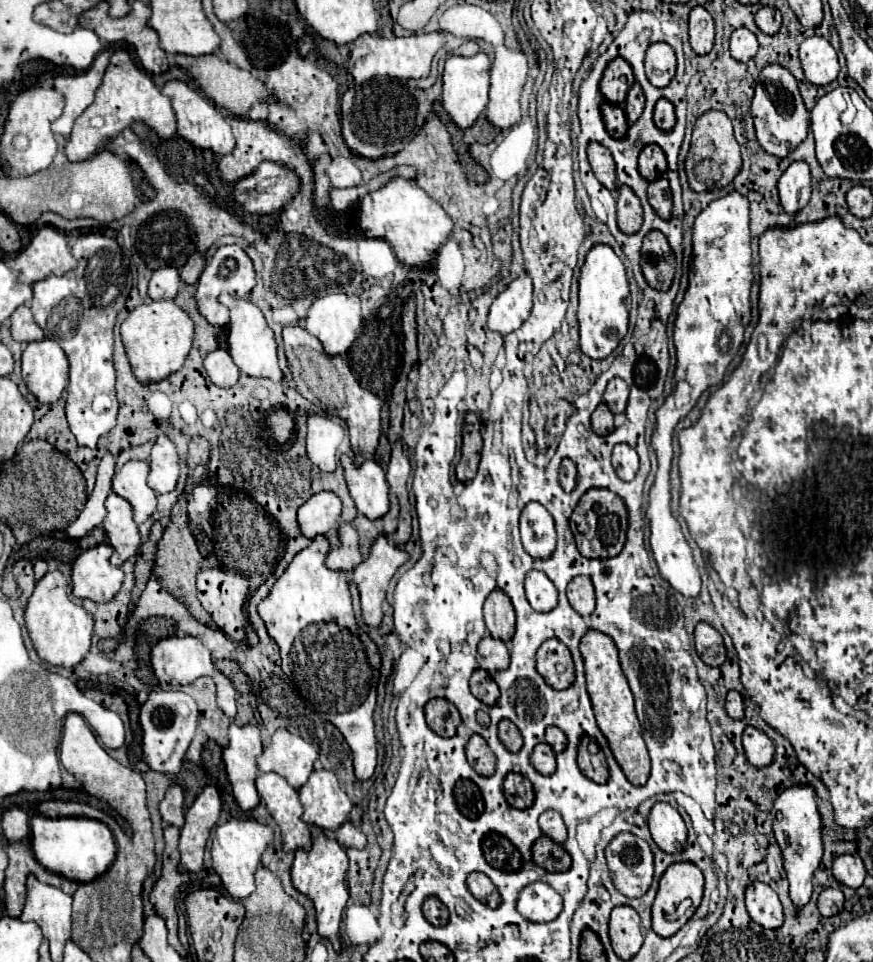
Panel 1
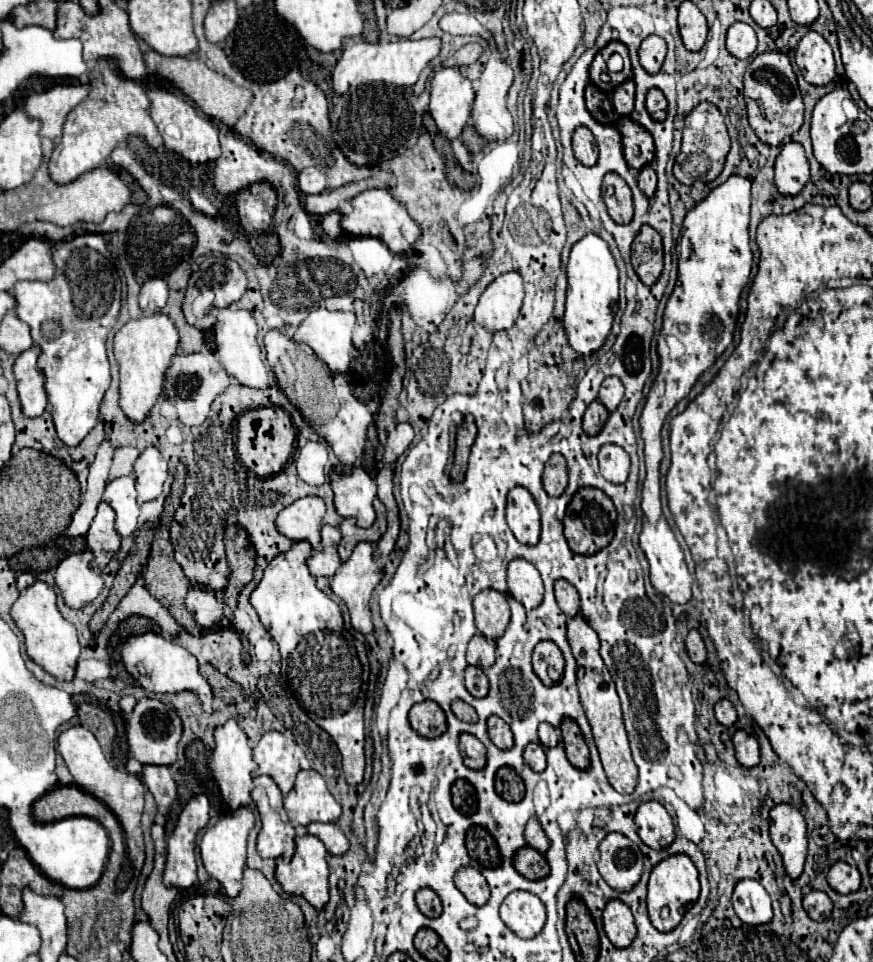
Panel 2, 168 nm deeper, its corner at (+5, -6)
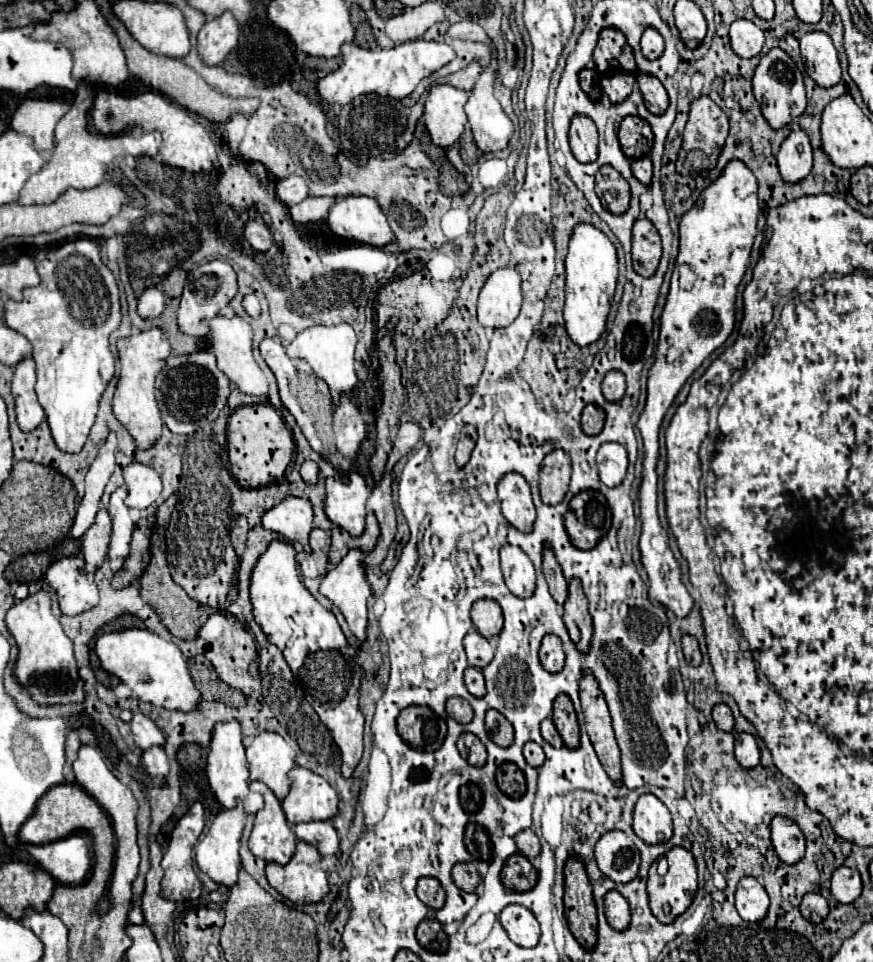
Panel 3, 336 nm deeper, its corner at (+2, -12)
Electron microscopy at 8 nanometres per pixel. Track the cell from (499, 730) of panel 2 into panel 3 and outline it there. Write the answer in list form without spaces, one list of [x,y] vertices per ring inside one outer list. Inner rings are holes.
[[[497,709],[487,711],[485,729],[487,729],[491,741],[497,743],[499,747],[509,747],[513,743],[513,727],[505,719],[505,715],[501,715]]]

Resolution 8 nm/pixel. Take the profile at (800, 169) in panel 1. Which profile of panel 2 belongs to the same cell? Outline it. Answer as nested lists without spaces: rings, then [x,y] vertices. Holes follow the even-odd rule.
[[[786,143],[776,159],[774,185],[782,195],[794,197],[804,189],[808,179],[810,179],[810,169],[802,145]]]

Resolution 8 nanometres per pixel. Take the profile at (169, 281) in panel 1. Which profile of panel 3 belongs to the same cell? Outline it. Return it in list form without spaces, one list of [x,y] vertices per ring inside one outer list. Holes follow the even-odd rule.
[[[149,287],[143,291],[143,295],[137,299],[137,313],[143,319],[159,317],[165,309],[165,293],[157,287]]]

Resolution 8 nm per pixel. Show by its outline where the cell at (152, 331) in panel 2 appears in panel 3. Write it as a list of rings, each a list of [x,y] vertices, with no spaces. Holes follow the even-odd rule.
[[[161,329],[141,331],[137,335],[125,337],[117,341],[121,375],[113,397],[113,413],[127,427],[131,437],[135,439],[137,449],[149,449],[161,437],[161,415],[155,401],[155,377],[163,367],[163,361],[171,355],[171,347]]]

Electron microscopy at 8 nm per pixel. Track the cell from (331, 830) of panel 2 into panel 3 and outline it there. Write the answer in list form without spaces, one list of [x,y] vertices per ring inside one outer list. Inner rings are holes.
[[[325,821],[297,823],[293,827],[293,831],[299,841],[305,841],[305,843],[311,843],[313,847],[317,847],[321,857],[339,853],[339,835],[337,835],[335,827]]]

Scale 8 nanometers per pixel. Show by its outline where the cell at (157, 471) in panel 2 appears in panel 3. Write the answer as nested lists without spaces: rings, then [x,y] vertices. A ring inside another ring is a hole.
[[[141,463],[127,465],[123,469],[123,479],[127,489],[127,499],[125,499],[127,507],[147,509],[161,495],[161,479],[157,471],[147,465]]]

